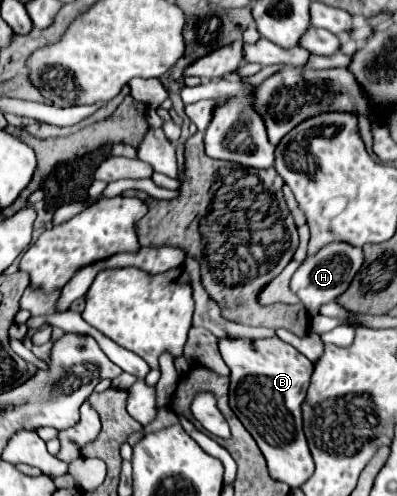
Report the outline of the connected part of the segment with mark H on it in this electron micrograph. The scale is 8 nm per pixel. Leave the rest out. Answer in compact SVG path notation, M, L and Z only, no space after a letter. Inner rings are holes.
M331 242L329 246L323 246L317 254L311 254L303 260L303 264L297 268L297 272L291 278L291 290L301 298L309 314L317 314L321 304L337 300L337 296L349 288L361 264L363 264L361 248L349 246L347 242Z

